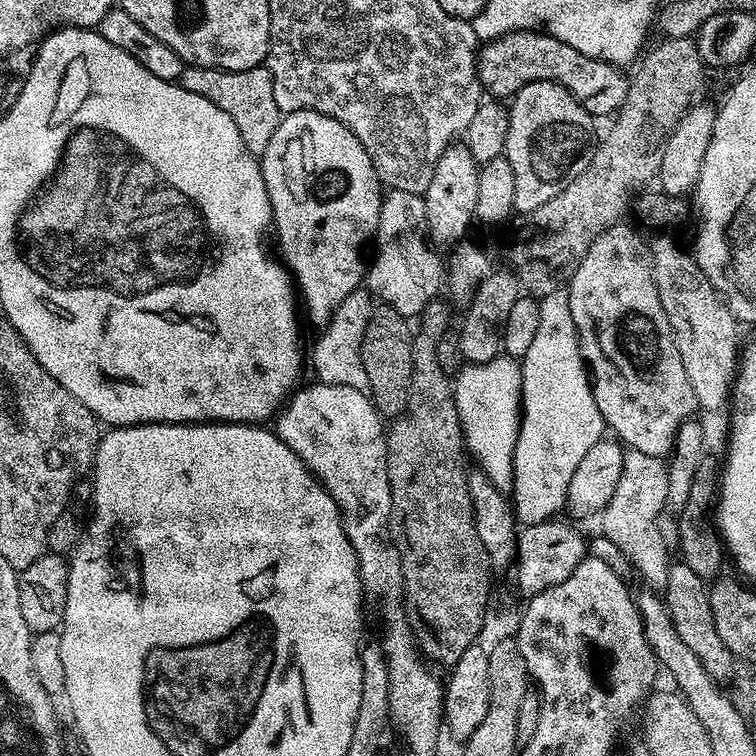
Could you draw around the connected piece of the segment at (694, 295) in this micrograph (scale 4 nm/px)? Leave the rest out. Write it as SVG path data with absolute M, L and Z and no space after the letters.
M664 240L661 244L653 243L652 269L654 282L658 286L658 298L662 298L662 306L666 309L666 318L670 318L672 333L678 346L678 354L682 354L682 367L686 369L686 378L690 378L690 386L694 390L694 398L701 409L720 408L729 403L733 391L733 381L737 376L738 350L740 336L736 333L738 321L736 316L724 303L715 286L704 277L704 268L696 265L696 260L688 252L683 252L672 240Z

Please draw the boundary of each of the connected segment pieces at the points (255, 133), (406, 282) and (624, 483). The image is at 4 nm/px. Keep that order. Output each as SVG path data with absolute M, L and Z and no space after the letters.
M189 64L182 70L178 83L181 88L214 102L218 110L226 110L234 126L238 126L238 134L242 134L242 146L246 146L252 156L259 158L264 155L282 119L278 102L274 102L272 75L266 66L250 70L222 70Z
M391 189L381 199L378 226L374 237L376 257L370 260L366 268L366 287L381 305L398 310L406 318L419 317L420 313L431 300L441 295L442 285L446 280L446 268L436 257L437 249L428 238L428 223L426 222L426 202L419 192Z
M629 449L614 495L600 513L605 536L628 558L651 589L662 590L669 578L668 547L657 526L657 516L665 508L668 492L667 467L661 457Z

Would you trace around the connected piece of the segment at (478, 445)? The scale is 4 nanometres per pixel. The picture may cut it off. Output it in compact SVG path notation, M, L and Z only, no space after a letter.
M501 354L485 364L465 363L464 369L454 376L452 393L464 432L467 451L477 460L479 471L485 472L501 490L511 489L514 474L514 446L520 433L522 405L520 387L521 361L507 354Z

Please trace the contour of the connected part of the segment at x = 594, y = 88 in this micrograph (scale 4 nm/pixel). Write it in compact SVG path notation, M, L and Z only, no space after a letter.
M514 31L499 36L497 40L487 41L476 58L476 75L481 85L493 92L489 92L493 97L511 98L530 82L549 80L562 86L594 118L611 117L626 102L630 80L620 72L623 71L617 65L590 58L582 50L574 50L574 46L566 46L566 42L558 42L558 38L544 32Z

